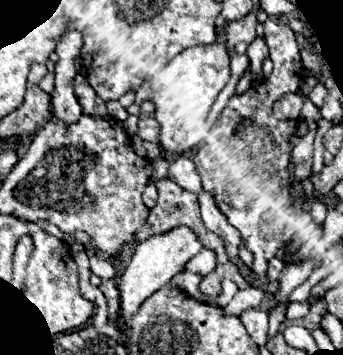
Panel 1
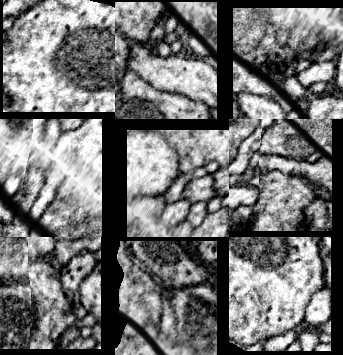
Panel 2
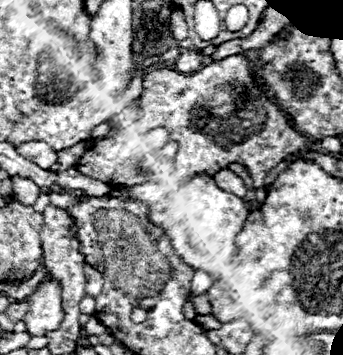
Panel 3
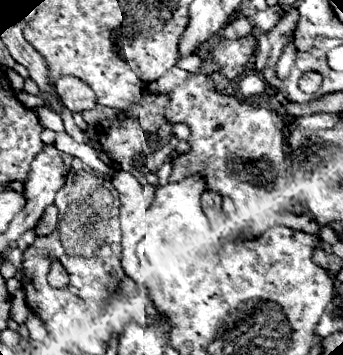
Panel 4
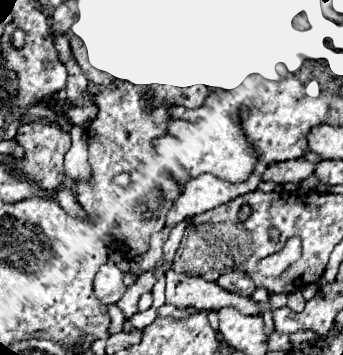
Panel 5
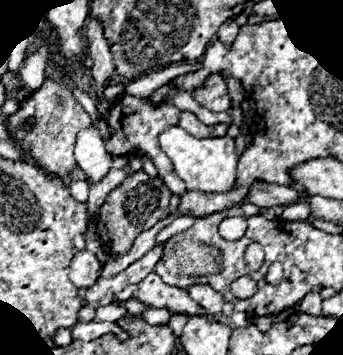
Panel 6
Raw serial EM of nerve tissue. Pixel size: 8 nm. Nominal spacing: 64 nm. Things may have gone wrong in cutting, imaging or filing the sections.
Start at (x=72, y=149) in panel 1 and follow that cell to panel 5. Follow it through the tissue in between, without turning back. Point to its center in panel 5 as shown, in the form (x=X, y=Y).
(x=131, y=116)

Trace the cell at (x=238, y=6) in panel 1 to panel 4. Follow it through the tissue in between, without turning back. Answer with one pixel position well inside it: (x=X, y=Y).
(x=135, y=344)

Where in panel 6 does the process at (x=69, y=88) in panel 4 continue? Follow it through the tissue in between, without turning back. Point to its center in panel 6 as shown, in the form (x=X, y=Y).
(x=83, y=271)

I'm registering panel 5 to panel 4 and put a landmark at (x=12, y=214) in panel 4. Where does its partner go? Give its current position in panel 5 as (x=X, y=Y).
(x=242, y=320)

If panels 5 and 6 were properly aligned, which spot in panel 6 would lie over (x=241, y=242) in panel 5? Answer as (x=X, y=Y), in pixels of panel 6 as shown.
(x=221, y=258)

